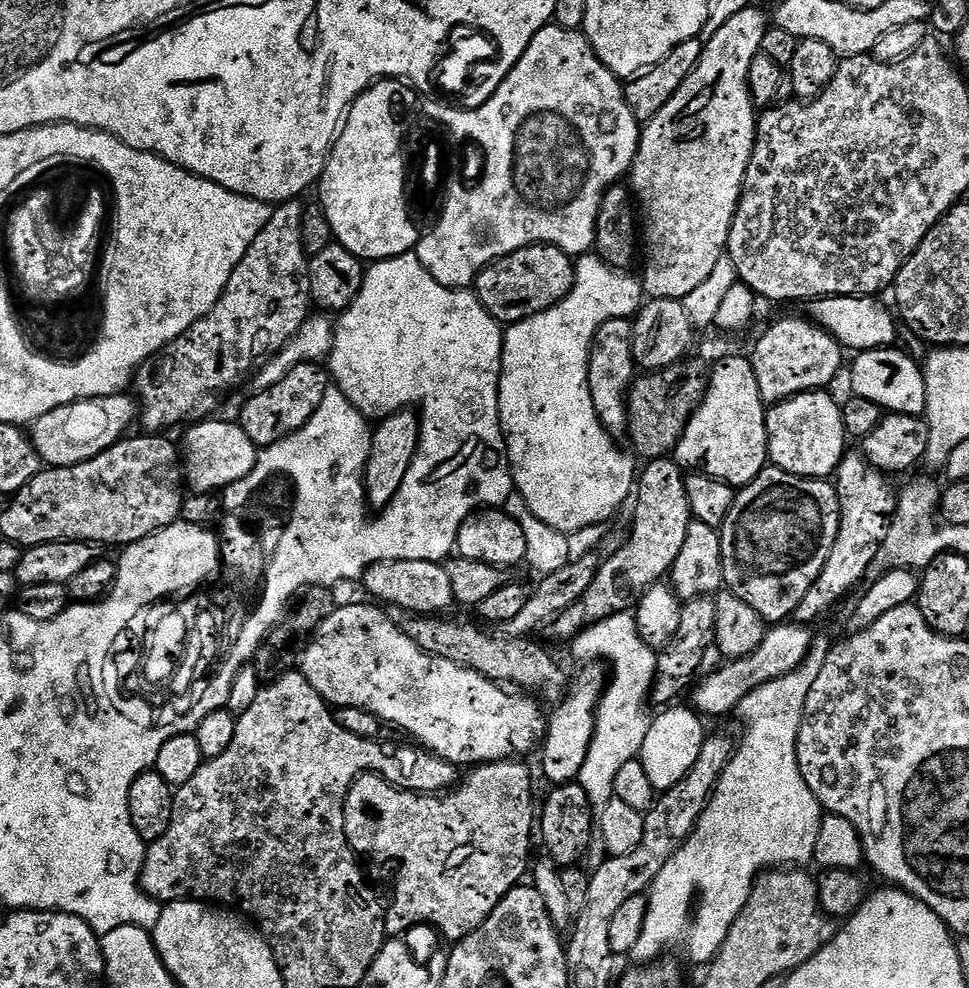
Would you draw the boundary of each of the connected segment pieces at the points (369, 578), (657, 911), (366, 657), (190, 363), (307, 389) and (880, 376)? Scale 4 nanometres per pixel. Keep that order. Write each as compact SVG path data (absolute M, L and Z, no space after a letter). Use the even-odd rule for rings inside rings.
M386 560L365 570L363 584L365 590L373 596L369 596L373 601L415 612L417 616L444 614L448 607L456 604L454 582L450 582L448 569L435 560Z
M817 635L812 642L812 648L808 652L808 657L800 663L796 669L790 674L786 674L777 680L766 682L758 690L754 690L751 694L741 702L738 709L738 717L744 723L744 737L741 735L738 740L736 753L732 755L732 760L726 766L726 770L720 775L719 782L716 783L716 789L712 791L712 799L708 801L706 810L700 815L699 822L696 823L695 830L688 836L688 840L674 854L674 858L670 858L670 862L666 862L666 866L662 866L662 874L658 874L658 878L654 878L652 887L648 889L646 895L648 897L648 909L646 910L646 923L642 928L642 935L638 938L638 957L641 965L651 964L659 961L660 956L664 952L664 948L672 948L675 944L684 944L684 948L688 951L688 956L696 964L707 966L718 954L718 950L722 946L722 942L726 942L726 934L730 934L730 926L734 926L734 922L738 918L738 914L742 914L742 910L746 906L746 902L752 893L752 885L755 884L757 876L762 872L769 870L780 870L785 866L808 866L811 860L816 856L816 847L818 846L818 834L822 830L822 809L818 798L810 790L810 786L806 786L806 778L802 778L802 770L798 766L798 754L796 747L798 746L798 734L800 727L804 721L804 707L806 706L806 698L810 694L810 689L814 687L814 681L818 679L818 673L822 671L822 666L826 662L826 658L830 654L830 650L834 647L834 640L828 636ZM696 904L696 917L692 920L692 907Z
M341 603L335 610L334 614L330 614L330 618L326 618L316 629L314 635L309 639L308 647L304 650L304 658L302 661L302 671L304 677L310 682L310 686L314 686L314 690L321 696L324 701L333 709L337 708L361 708L367 712L372 712L385 725L401 728L404 732L409 732L428 751L440 756L443 760L449 760L451 764L457 766L479 766L482 764L493 764L495 760L511 760L513 758L524 758L527 752L532 752L541 747L542 741L546 735L546 714L535 704L533 697L528 694L517 694L515 691L509 690L507 687L496 684L492 680L487 680L481 672L470 670L466 666L458 666L454 662L450 662L446 658L438 658L431 656L428 652L418 647L417 644L410 639L402 629L398 628L391 615L383 607L377 606L375 603L368 604L344 604Z
M299 199L290 200L273 211L270 222L266 222L250 250L246 250L242 262L238 262L214 310L194 322L185 336L179 336L159 356L137 371L134 389L138 397L138 420L148 427L145 429L149 433L160 434L168 430L164 428L172 428L175 424L187 425L211 417L215 413L212 411L220 404L219 396L230 391L235 384L242 383L244 375L257 367L256 355L260 348L264 348L265 357L271 358L299 334L300 327L310 315L312 304L308 277L310 256L304 253L304 208L300 203Z
M323 363L299 364L278 382L269 388L257 391L244 404L238 423L257 449L268 448L270 445L284 440L294 434L322 406L322 398L326 398L326 390L330 386L330 373Z
M882 347L868 349L859 353L852 364L852 389L851 391L862 398L870 398L870 402L878 402L881 408L889 413L901 412L907 416L923 417L926 413L926 382L924 381L924 370L899 347Z

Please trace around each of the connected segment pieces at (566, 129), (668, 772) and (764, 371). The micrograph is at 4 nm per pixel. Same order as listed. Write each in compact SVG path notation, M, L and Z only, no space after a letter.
M555 22L547 24L530 42L530 46L522 54L522 58L510 70L507 78L497 88L497 92L480 108L474 109L476 116L452 116L452 124L447 131L456 140L464 140L456 150L456 162L446 167L444 151L432 146L426 154L426 162L422 168L422 178L430 188L431 210L439 219L433 226L432 232L424 232L420 243L416 245L414 254L422 262L425 270L436 281L447 288L468 290L475 285L478 273L494 264L504 256L510 255L531 244L552 244L562 249L568 256L579 258L593 251L596 243L596 223L600 214L600 207L609 188L619 185L620 180L629 175L635 162L636 152L639 150L641 125L634 118L630 106L624 97L625 85L619 76L615 76L596 56L591 42L583 31L571 32L560 28Z
M668 706L651 717L648 729L646 730L646 742L642 742L642 750L638 759L642 762L642 770L646 770L646 774L650 778L650 786L654 786L657 793L663 794L670 791L674 786L678 786L678 782L682 782L682 778L686 778L686 774L690 774L690 770L694 766L694 762L698 762L698 754L702 754L702 746L706 739L706 731L704 732L705 721L691 707L676 708L680 706Z
M792 316L789 320L780 320L777 324L772 324L764 332L764 337L756 344L756 349L750 352L750 359L752 361L752 369L754 370L754 378L758 378L758 390L762 394L765 405L771 406L773 404L781 404L784 400L789 400L792 396L797 396L800 392L815 392L817 390L827 389L828 383L835 378L840 372L840 363L843 362L845 353L842 351L841 344L835 339L830 333L824 328L820 328L819 325L812 322L811 319L804 318L804 320L799 320L798 317Z

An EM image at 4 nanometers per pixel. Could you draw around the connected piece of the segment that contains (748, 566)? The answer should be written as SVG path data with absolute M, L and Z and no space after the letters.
M765 466L754 478L745 484L736 493L736 501L726 518L726 522L719 528L720 541L722 542L722 570L724 571L724 588L729 592L738 594L742 602L754 606L758 614L766 622L784 622L795 613L796 607L806 598L806 590L814 586L814 582L822 574L822 566L826 566L826 558L830 558L830 550L834 550L834 542L838 538L838 526L840 525L840 503L836 497L836 489L827 479L809 478L807 476L795 476L789 472L783 472L781 468L775 466Z

